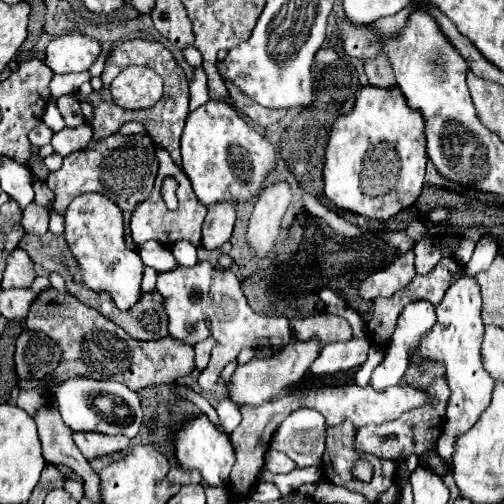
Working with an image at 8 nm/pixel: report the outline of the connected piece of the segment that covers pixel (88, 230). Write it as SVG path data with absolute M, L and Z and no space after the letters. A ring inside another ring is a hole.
M76 197L66 209L64 223L66 223L66 231L64 231L66 243L70 247L70 253L78 261L78 269L80 269L80 277L76 277L76 279L96 293L100 293L100 291L110 293L110 297L114 299L118 309L122 309L122 311L132 309L142 297L140 283L142 283L142 275L144 275L144 263L142 263L138 251L130 249L124 243L124 217L122 217L120 207L114 201L110 201L108 197Z

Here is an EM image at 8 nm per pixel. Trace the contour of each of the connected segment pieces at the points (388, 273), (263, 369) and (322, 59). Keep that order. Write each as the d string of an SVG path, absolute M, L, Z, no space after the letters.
M408 251L400 257L394 259L388 267L380 269L378 273L372 273L362 285L360 285L360 297L362 299L376 299L376 297L392 297L398 289L406 287L412 277L416 275L414 271L414 253Z
M316 339L312 341L298 341L298 343L288 343L282 353L274 355L274 357L266 357L266 359L250 359L248 363L244 365L238 365L236 371L232 373L232 379L230 383L226 385L226 391L228 391L228 399L232 399L238 407L242 405L260 405L264 401L270 401L276 393L280 393L282 389L298 383L304 373L308 371L310 363L318 357L320 353L320 343Z
M322 47L322 49L316 53L316 61L314 61L314 63L328 65L328 63L332 63L334 59L338 59L338 53L336 53L336 49L332 49L332 47Z

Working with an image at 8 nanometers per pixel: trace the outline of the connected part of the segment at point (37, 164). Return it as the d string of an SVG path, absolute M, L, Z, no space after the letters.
M34 151L32 153L32 159L28 161L28 167L30 167L30 171L32 171L32 175L34 177L38 177L40 181L46 181L46 177L50 175L50 171L46 169L46 165L44 165L44 161L42 161L42 157Z

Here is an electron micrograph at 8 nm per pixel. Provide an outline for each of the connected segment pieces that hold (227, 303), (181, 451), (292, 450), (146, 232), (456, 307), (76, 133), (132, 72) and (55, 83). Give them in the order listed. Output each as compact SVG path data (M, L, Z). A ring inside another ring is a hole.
M198 261L194 267L174 267L158 273L158 293L164 297L166 313L170 319L170 337L182 339L190 345L214 337L216 347L212 351L208 367L200 373L200 387L212 391L224 365L232 361L246 347L284 347L292 333L286 317L258 315L250 309L238 277L230 269L216 269L208 261Z
M200 415L198 419L190 419L176 435L176 457L180 467L198 469L202 473L204 485L210 487L228 487L230 485L230 471L234 465L234 447L230 439L220 433L206 415Z
M314 409L292 411L272 435L270 447L286 453L298 467L322 463L326 441L324 417Z
M156 147L156 157L158 157L158 175L156 175L156 183L154 183L154 189L152 193L136 205L134 213L132 213L132 219L130 219L130 229L132 229L132 239L136 245L142 245L144 241L148 239L154 239L154 241L160 241L164 245L172 245L176 243L178 239L186 239L190 243L194 243L196 247L200 245L200 239L202 239L202 233L200 233L200 227L202 227L202 221L204 221L204 215L208 213L206 207L196 199L192 187L190 187L190 181L188 177L184 175L184 171L180 167L176 167L170 159L170 155ZM166 177L174 177L178 181L178 189L176 189L176 195L178 195L178 209L176 211L170 211L160 195L160 187L162 187L162 181Z
M464 273L462 279L458 279L446 291L442 303L436 307L438 323L410 351L410 363L424 361L424 359L442 363L446 369L446 381L450 389L454 389L454 393L450 395L450 403L448 403L444 431L436 445L438 455L446 463L452 463L456 439L462 433L466 433L476 423L480 413L490 405L490 397L494 389L494 379L484 369L482 355L480 355L480 343L482 343L482 333L484 333L480 305L482 305L482 299L480 299L480 289L476 287L476 279Z
M87 123L76 128L65 127L52 136L50 143L58 154L65 157L72 152L87 147L88 142L92 140L92 133L92 129Z
M130 65L112 81L110 91L124 109L148 109L162 97L162 79L150 67Z
M70 73L70 75L54 75L52 79L52 99L58 99L62 95L76 93L78 87L90 81L90 73Z

